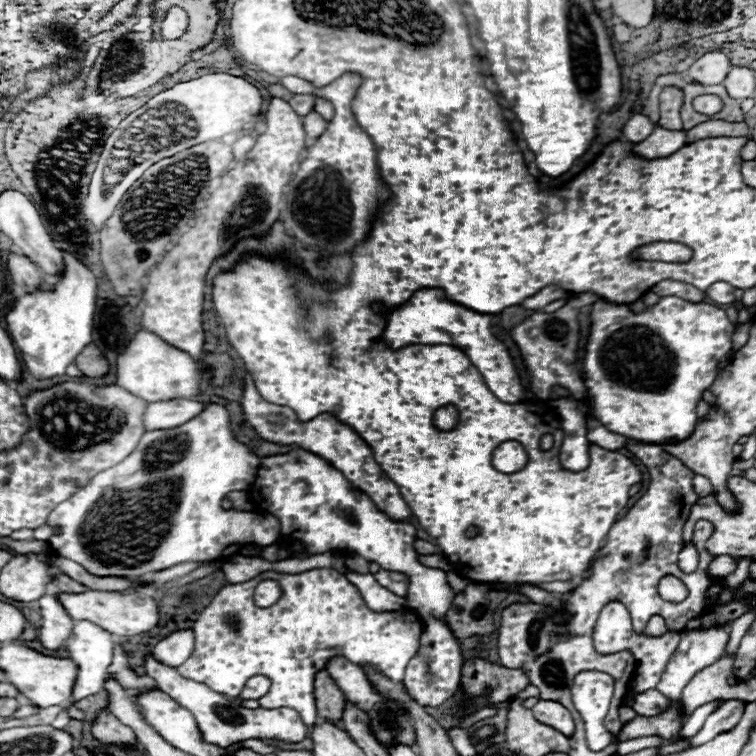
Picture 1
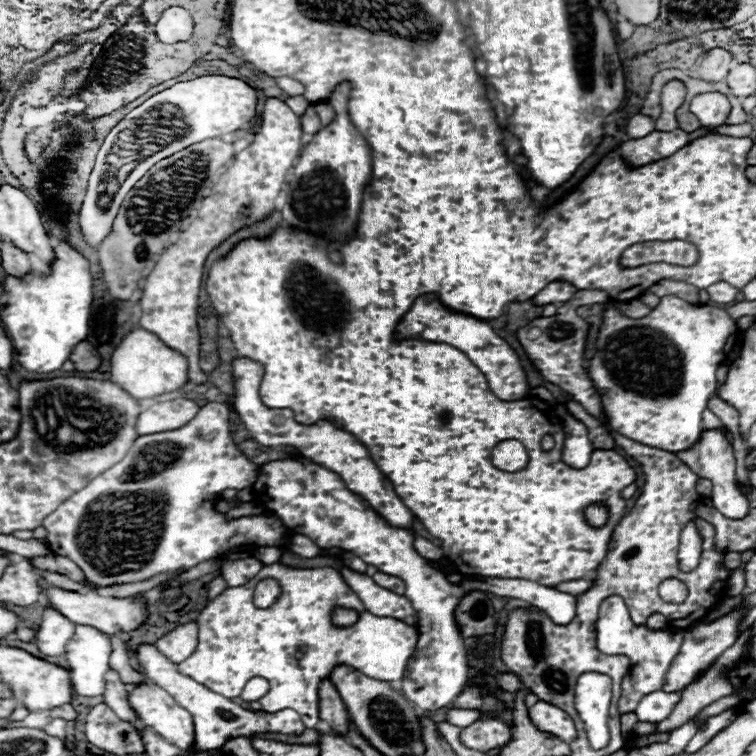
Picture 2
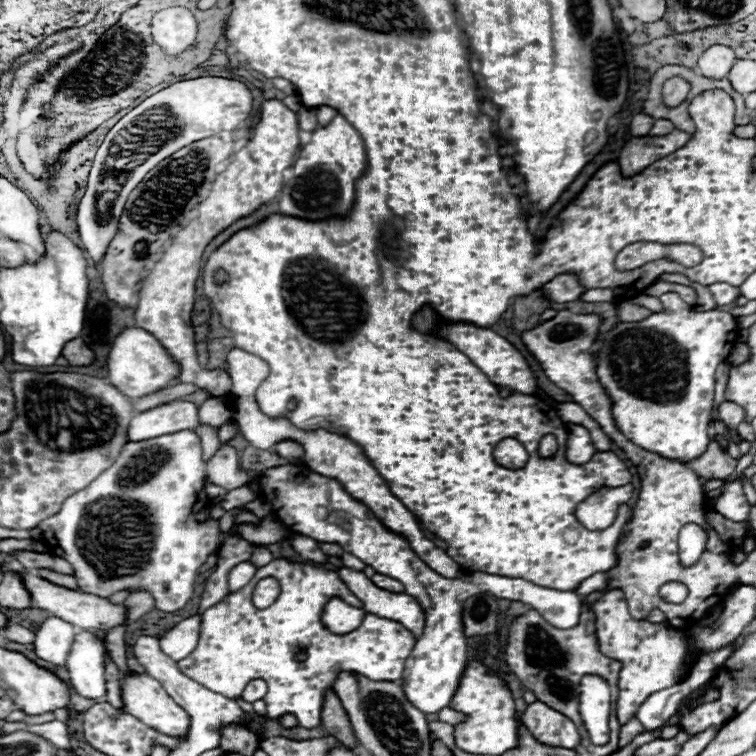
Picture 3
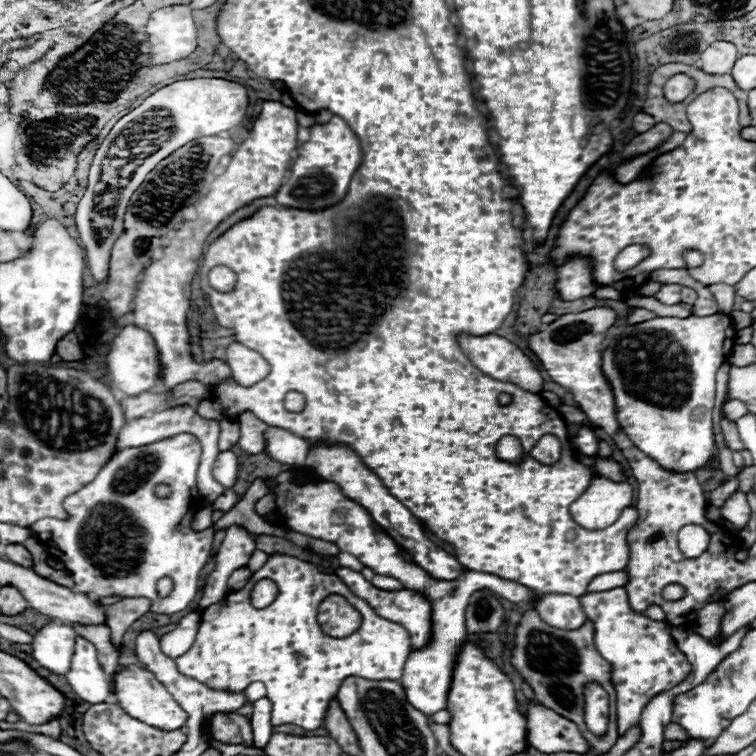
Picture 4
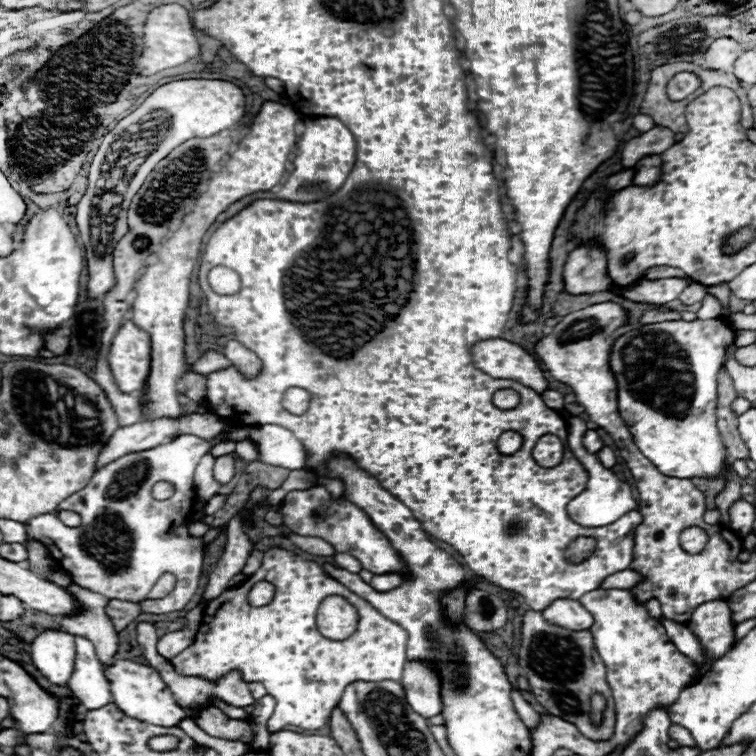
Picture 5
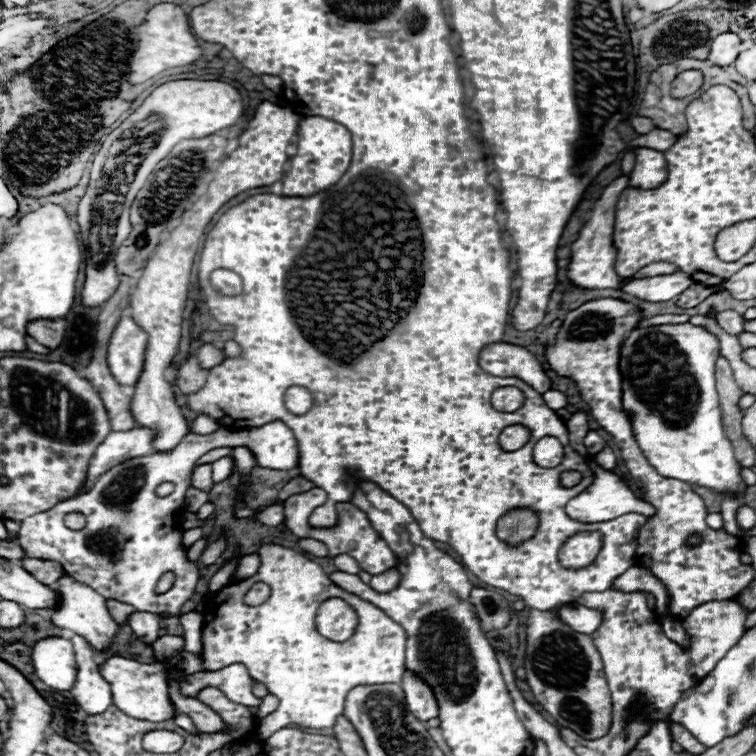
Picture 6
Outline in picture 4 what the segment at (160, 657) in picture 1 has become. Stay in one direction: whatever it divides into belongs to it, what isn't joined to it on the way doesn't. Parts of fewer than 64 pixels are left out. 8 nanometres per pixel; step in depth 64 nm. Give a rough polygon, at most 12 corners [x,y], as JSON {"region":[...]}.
{"region":[[192,612],[160,638],[170,658],[186,654],[200,628],[200,612]]}

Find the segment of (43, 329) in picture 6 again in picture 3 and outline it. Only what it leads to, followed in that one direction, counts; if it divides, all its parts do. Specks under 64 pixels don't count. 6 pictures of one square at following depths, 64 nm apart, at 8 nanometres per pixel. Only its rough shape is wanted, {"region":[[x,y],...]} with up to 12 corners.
{"region":[[82,338],[64,346],[62,356],[72,366],[90,366],[94,352]]}

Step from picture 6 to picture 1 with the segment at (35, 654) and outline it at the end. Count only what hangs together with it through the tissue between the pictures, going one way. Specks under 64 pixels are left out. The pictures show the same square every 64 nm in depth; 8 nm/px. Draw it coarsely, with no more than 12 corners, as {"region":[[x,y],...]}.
{"region":[[54,594],[38,602],[38,640],[58,650],[72,634],[74,620]]}

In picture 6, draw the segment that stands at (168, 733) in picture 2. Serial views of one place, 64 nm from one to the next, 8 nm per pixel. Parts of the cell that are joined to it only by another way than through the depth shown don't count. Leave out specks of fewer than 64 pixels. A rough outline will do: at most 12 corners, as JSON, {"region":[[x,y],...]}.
{"region":[[112,656],[100,666],[124,714],[176,716],[160,664]]}

